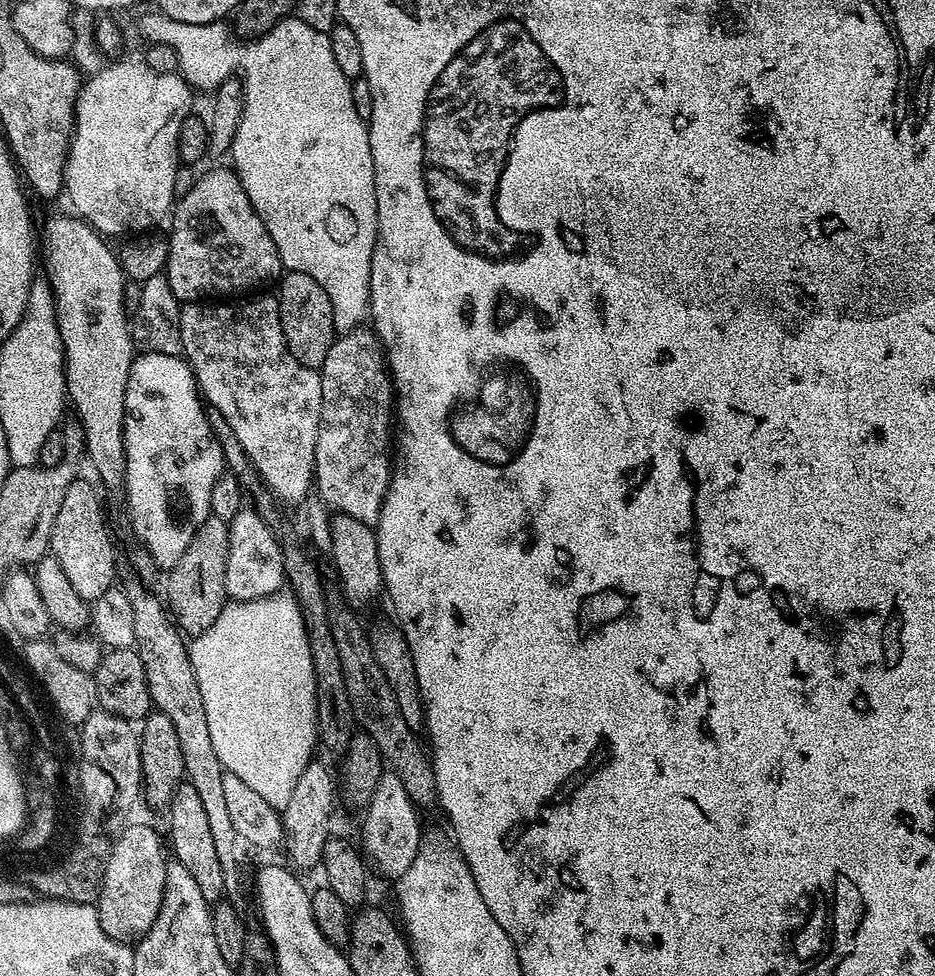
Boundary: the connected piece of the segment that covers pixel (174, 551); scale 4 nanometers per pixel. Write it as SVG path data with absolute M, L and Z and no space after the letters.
M140 352L133 359L130 366L130 374L126 382L126 402L124 403L124 453L126 454L126 474L124 475L124 486L122 489L122 497L128 503L128 520L132 523L132 528L136 531L136 536L140 539L140 544L145 548L147 559L153 565L156 564L163 570L170 570L178 562L178 558L182 558L182 554L186 550L186 546L190 546L190 538L194 538L194 530L198 530L198 526L202 526L202 522L206 522L206 518L210 514L210 490L214 490L214 482L218 482L220 476L225 475L226 467L223 458L223 452L220 444L216 441L215 434L207 422L207 414L205 412L206 404L202 399L197 386L196 376L192 372L192 367L188 365L188 361L180 356L171 356L170 354L154 354L153 352Z

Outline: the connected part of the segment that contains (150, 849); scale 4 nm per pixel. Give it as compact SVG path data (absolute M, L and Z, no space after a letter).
M132 828L116 848L112 856L111 868L108 870L108 880L104 892L98 899L98 911L102 930L123 944L135 945L154 926L154 918L158 918L158 910L162 906L162 896L166 890L166 870L170 863L166 848L160 845L161 833L154 829Z

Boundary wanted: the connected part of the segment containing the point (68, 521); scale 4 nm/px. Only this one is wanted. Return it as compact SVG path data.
M75 480L66 490L62 506L58 506L58 518L54 518L50 545L51 555L56 557L58 566L62 566L70 586L74 586L75 592L89 602L102 598L102 594L117 583L116 550L95 487L97 485L91 480Z

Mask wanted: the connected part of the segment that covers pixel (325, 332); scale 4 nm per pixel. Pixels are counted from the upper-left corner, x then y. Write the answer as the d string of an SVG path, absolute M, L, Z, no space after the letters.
M285 271L278 281L278 299L280 301L280 321L282 334L286 338L286 346L294 358L307 368L319 370L326 362L326 354L330 354L330 346L337 338L334 326L334 310L330 306L330 298L310 274Z

